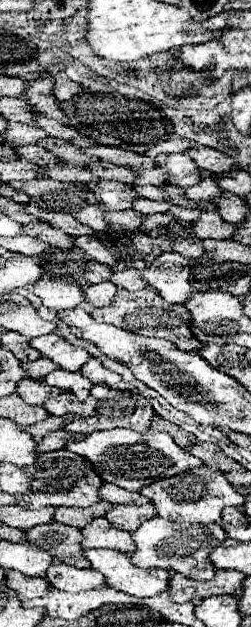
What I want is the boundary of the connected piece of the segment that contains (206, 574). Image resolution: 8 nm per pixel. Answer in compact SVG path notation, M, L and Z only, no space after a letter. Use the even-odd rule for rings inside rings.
M154 517L150 521L144 521L140 529L132 533L132 537L138 547L134 553L130 553L134 565L170 569L170 571L206 581L216 577L216 567L210 561L210 551L216 549L216 543L220 543L226 537L226 533L220 523L192 525L192 523L176 523L170 519Z

